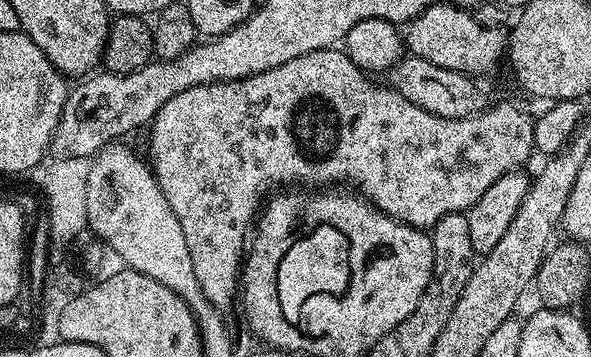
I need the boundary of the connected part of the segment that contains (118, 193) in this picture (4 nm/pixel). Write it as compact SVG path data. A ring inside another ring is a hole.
M123 144L103 147L94 155L91 163L87 192L87 225L90 233L95 233L92 235L98 241L112 246L130 269L141 272L165 284L165 288L177 292L177 296L181 296L181 300L187 302L187 307L193 312L195 318L203 314L203 310L211 314L215 306L205 296L201 288L201 280L197 280L197 272L193 272L193 256L189 256L189 244L185 244L185 232L181 232L181 220L177 220L173 208L169 208L169 200L165 200L165 192L159 187L154 169L147 162L143 163L129 147L119 145Z

